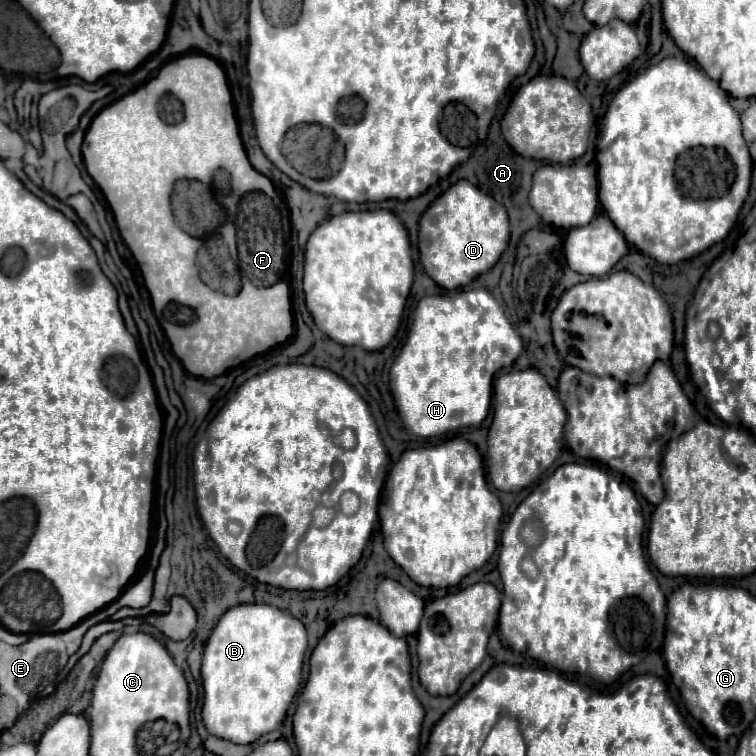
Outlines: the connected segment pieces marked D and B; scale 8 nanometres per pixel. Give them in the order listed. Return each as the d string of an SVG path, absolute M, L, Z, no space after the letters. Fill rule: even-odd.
M469 181L451 185L419 221L419 255L427 275L443 289L453 291L487 273L509 243L509 219L503 205L481 193Z
M245 603L231 607L215 625L203 653L201 679L205 689L203 723L207 731L231 743L253 743L257 737L275 731L285 719L287 709L301 685L303 655L307 649L307 631L303 623L289 613L267 603Z

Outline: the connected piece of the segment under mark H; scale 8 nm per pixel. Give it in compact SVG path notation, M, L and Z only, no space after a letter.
M487 289L423 297L399 357L391 367L391 393L399 417L413 435L435 437L479 425L491 405L491 385L499 369L511 367L523 341Z

